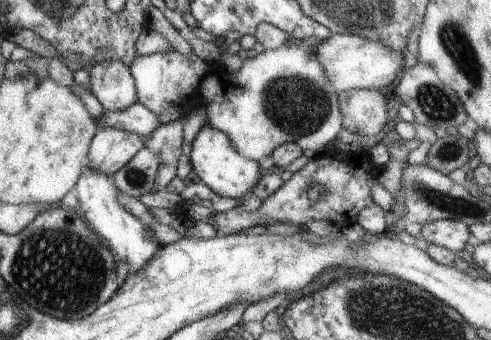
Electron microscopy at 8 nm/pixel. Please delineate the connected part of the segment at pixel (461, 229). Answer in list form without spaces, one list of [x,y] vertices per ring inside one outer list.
[[[438,219],[422,226],[421,234],[418,237],[424,239],[427,244],[435,244],[461,253],[468,244],[470,233],[468,227],[462,221]]]

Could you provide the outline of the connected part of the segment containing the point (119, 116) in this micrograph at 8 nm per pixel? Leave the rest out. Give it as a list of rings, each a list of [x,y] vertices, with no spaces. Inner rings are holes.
[[[138,101],[124,110],[106,111],[99,119],[94,119],[97,132],[113,128],[138,133],[142,138],[162,126],[158,117]]]

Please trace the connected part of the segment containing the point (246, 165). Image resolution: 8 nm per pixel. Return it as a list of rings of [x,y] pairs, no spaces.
[[[209,124],[204,125],[193,142],[190,150],[190,164],[192,171],[200,178],[200,180],[213,190],[216,194],[223,197],[241,197],[248,191],[251,191],[260,176],[259,164],[252,159],[242,156],[230,142],[230,137],[226,136],[222,131],[212,128]]]

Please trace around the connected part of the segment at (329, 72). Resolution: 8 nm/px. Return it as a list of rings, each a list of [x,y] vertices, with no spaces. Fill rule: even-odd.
[[[336,33],[324,39],[320,44],[315,41],[314,47],[311,54],[314,55],[314,58],[322,65],[325,77],[329,80],[330,86],[334,87],[337,94],[340,91],[350,89],[380,89],[388,86],[388,84],[392,84],[394,78],[398,76],[400,66],[402,66],[403,57],[401,53],[404,51],[402,50],[398,53],[378,41],[363,39],[356,35],[338,35]]]

